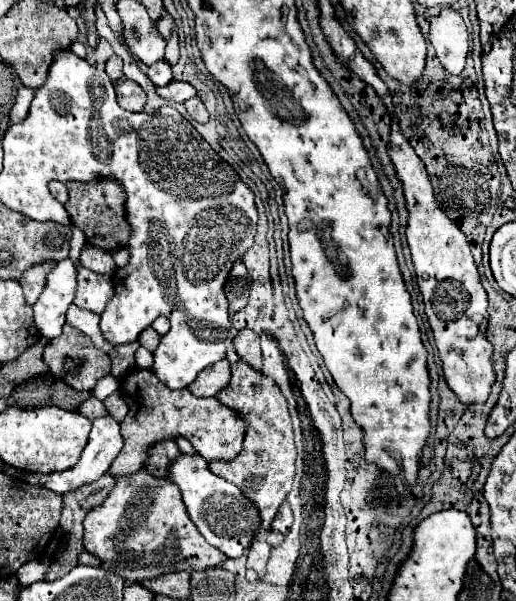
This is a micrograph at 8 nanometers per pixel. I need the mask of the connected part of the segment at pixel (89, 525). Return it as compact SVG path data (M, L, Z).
M145 469L119 477L111 495L85 517L83 525L85 549L103 559L103 569L125 577L129 583L175 571L203 571L227 559L221 551L209 547L197 527L193 527L179 487L167 479L149 475Z

